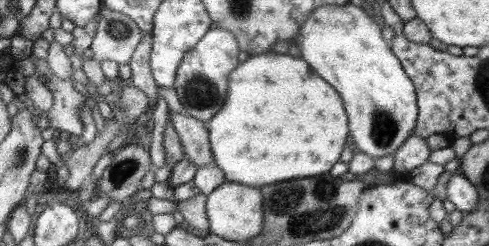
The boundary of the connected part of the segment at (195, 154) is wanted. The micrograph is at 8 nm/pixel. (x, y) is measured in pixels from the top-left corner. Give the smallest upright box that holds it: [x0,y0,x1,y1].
[168,112,214,168]

